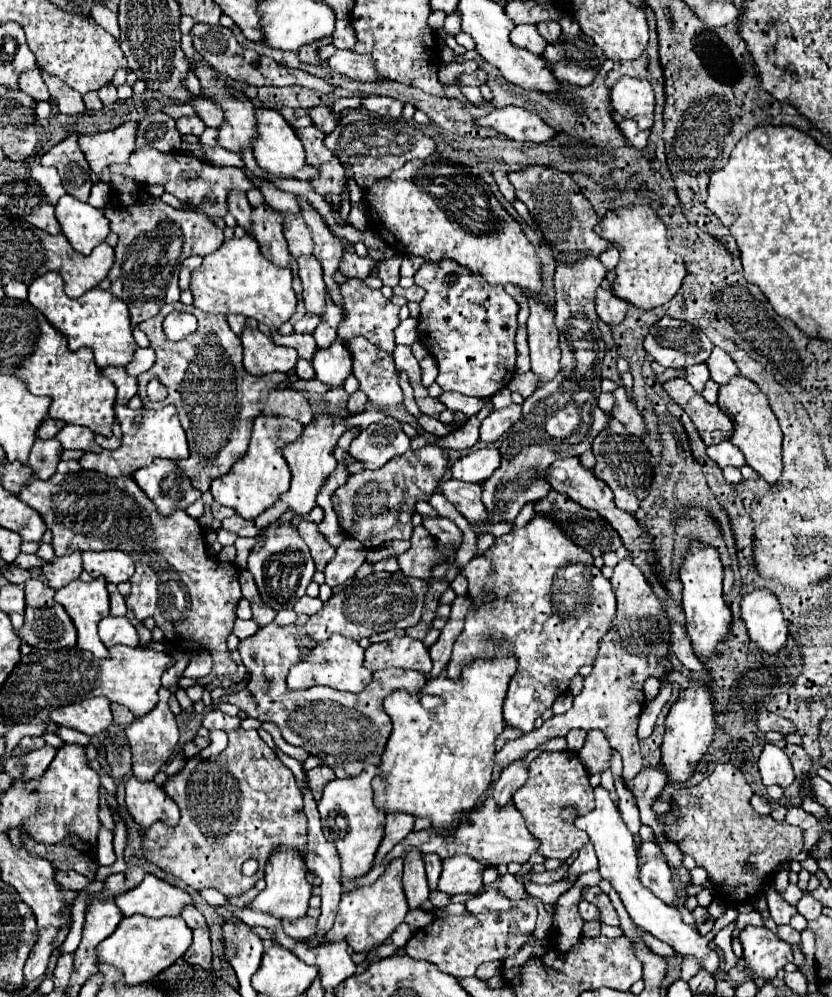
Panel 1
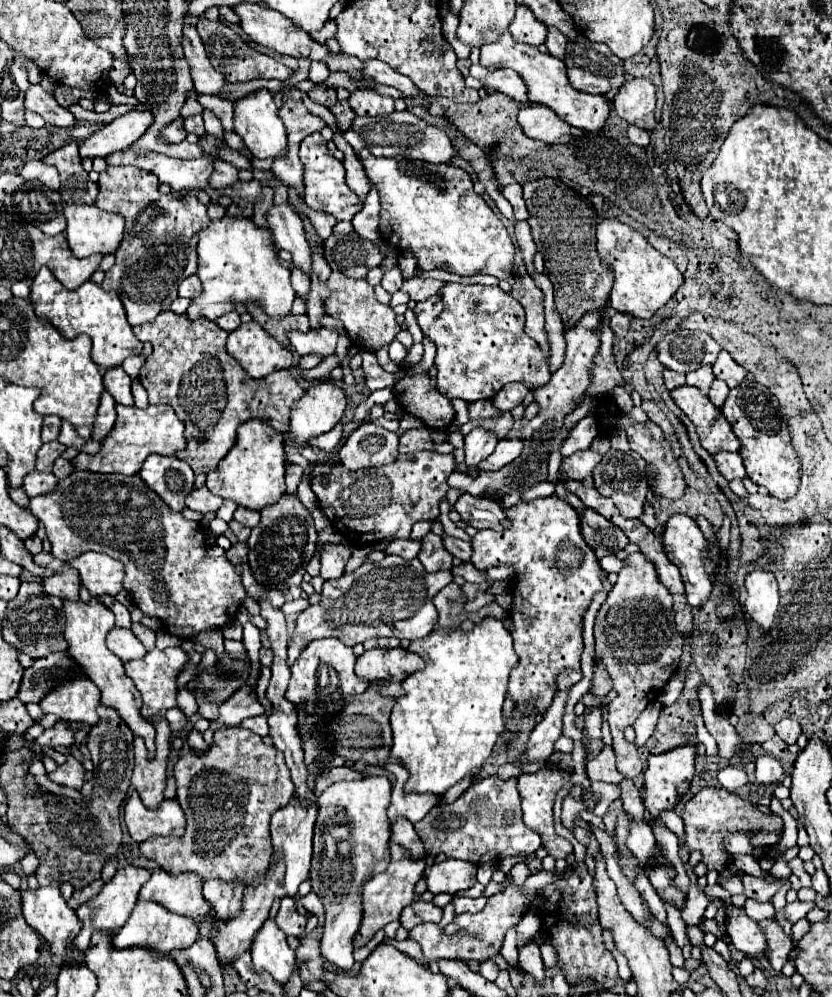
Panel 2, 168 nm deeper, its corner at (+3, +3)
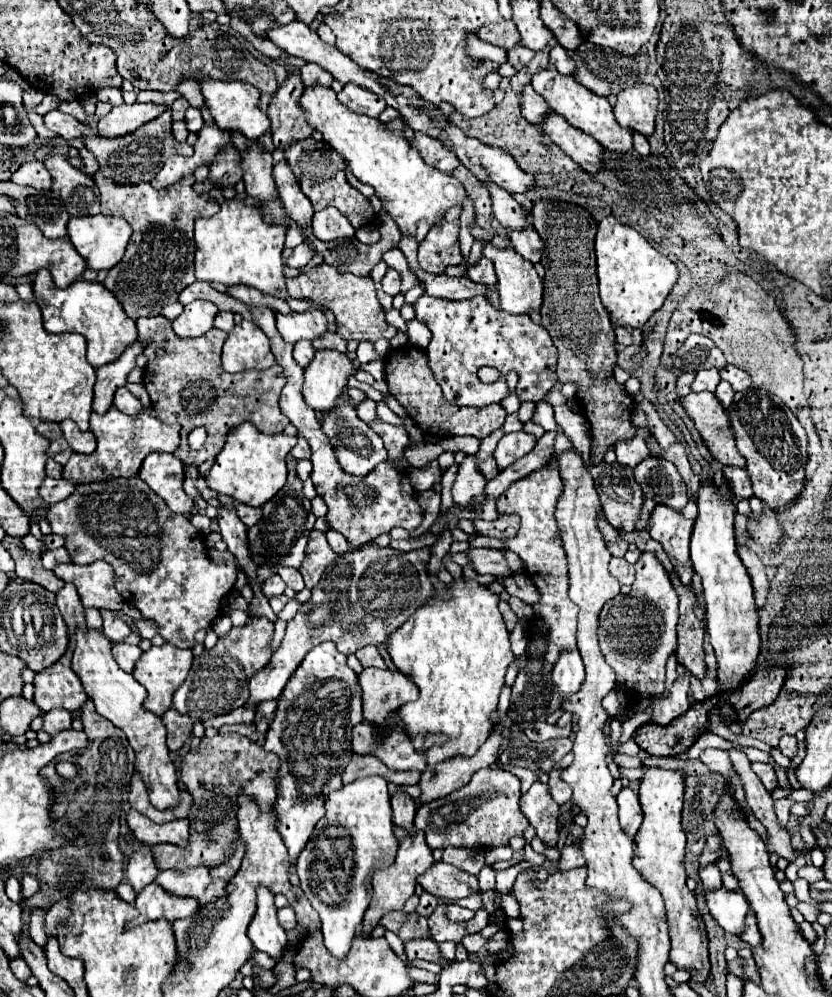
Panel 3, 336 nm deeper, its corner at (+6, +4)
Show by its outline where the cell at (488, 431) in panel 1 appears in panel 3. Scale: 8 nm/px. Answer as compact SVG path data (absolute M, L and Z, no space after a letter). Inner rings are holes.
M467 455L465 461L459 465L459 471L453 483L453 501L467 509L473 509L487 501L485 479L477 471L477 461L473 455Z

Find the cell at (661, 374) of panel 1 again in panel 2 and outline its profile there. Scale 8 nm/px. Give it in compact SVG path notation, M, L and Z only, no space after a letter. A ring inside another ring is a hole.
M664 370L664 384L666 384L666 388L668 390L672 390L672 388L676 388L676 386L682 386L686 380L684 380L684 374L680 374L680 372L674 372L674 370Z

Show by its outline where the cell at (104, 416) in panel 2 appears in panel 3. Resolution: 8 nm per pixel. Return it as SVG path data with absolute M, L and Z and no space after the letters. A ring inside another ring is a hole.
M135 341L133 345L129 345L125 349L125 353L117 361L107 363L107 365L103 365L95 371L97 373L97 383L95 383L93 411L105 413L111 407L115 391L119 387L127 385L127 375L135 367L135 359L137 359L137 355L143 353L143 349L145 349L145 343Z

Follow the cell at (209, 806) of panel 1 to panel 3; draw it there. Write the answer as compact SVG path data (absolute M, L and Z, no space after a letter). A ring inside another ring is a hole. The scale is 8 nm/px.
M237 733L217 735L213 739L203 737L197 751L187 751L181 761L181 781L193 795L193 807L189 813L191 839L187 847L155 845L153 857L157 869L187 869L195 865L215 867L231 857L237 839L237 797L241 791L251 795L261 811L269 811L277 797L277 767L279 757L265 753L259 743L249 741Z

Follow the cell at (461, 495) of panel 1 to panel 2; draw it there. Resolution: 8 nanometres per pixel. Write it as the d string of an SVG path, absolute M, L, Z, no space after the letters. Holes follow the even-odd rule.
M464 492L460 500L454 504L454 510L462 516L462 520L478 530L492 528L492 530L504 530L510 526L508 518L504 516L502 506L492 498L480 498Z

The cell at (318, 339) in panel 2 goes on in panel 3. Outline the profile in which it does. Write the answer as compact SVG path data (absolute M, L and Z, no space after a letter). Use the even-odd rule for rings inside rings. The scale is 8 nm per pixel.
M311 307L305 313L291 313L291 315L275 313L275 321L277 331L287 343L297 343L301 339L313 341L315 337L327 331L327 319L317 307Z

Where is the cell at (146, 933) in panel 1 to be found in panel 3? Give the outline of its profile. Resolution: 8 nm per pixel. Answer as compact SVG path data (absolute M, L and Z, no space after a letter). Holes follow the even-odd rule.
M153 881L137 895L135 907L139 909L139 917L127 925L129 929L143 925L147 921L161 919L161 917L165 917L167 921L189 917L197 911L199 903L197 903L197 899L169 895L167 891L161 891L161 887L157 887L157 883Z

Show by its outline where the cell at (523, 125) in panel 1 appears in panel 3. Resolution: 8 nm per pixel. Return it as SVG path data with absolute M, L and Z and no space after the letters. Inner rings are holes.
M551 113L541 123L541 129L557 143L571 159L575 159L587 173L599 173L603 167L603 147L581 129L571 127L561 115Z

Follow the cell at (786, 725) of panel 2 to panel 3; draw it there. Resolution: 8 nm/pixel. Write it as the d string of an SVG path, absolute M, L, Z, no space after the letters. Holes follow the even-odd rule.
M791 735L781 737L781 741L779 741L779 749L781 749L781 753L783 753L785 757L793 759L793 757L797 755L797 739L791 737Z

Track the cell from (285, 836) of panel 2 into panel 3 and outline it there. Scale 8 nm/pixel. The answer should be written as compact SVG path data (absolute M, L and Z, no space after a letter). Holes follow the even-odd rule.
M319 643L313 647L301 667L291 675L289 683L285 685L281 699L277 699L277 709L273 715L273 721L269 725L269 731L265 735L265 751L275 753L279 757L279 777L277 777L277 801L275 801L275 813L279 817L277 829L289 849L289 855L293 863L297 861L299 853L303 851L305 843L311 837L311 831L315 829L317 821L325 815L325 799L331 791L341 789L343 781L341 775L351 761L353 749L351 749L351 737L353 727L363 721L361 715L361 685L357 681L357 673L347 667L347 657L337 651L335 643Z

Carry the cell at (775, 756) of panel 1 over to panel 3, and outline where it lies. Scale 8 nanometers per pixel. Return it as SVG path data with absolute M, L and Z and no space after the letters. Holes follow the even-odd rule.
M753 763L753 771L757 773L757 777L761 779L761 783L765 785L765 789L771 793L777 789L777 777L775 777L775 771L771 765L767 763Z

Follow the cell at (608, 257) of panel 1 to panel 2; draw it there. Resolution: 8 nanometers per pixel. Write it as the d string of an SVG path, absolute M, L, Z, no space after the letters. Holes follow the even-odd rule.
M609 302L601 312L600 340L602 346L594 358L596 368L592 370L592 384L588 388L588 394L598 396L598 394L608 394L614 386L624 386L624 378L620 376L614 356L612 356L612 340L614 332L609 327L609 319L616 312Z

